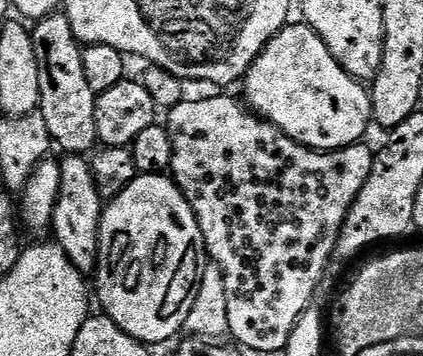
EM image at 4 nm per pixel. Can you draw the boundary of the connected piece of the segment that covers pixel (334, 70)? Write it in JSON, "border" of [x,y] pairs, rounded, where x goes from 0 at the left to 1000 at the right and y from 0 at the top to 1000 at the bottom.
{"border":[[[738,93],[697,101],[629,171],[626,191],[589,244],[589,289],[586,298],[605,320],[634,346],[648,346],[671,379],[688,385],[700,402],[714,402],[733,424],[761,430],[811,424],[851,404],[861,393],[863,365],[884,343],[875,258],[797,180],[768,118]]]}

